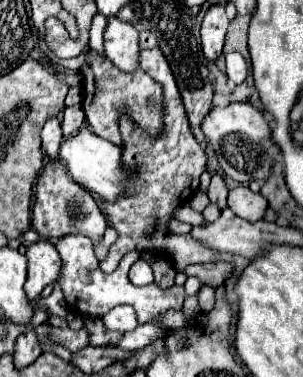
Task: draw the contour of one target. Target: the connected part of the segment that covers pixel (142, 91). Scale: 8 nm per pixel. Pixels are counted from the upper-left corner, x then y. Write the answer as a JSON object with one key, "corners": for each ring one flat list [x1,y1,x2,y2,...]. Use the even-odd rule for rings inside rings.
{"corners":[[47,50,49,58,57,64,57,66,67,66,75,72,81,72,83,76,83,86,85,86,85,116,87,116,87,124,89,128,121,146,121,132,119,132,119,116,121,114,127,114,131,116,131,120,137,120,135,124,139,124,139,128,147,130,149,136,159,136,159,132,163,130,163,86,159,82,155,82,151,76,147,76,147,72,143,72,141,68,137,68,135,72,121,72,119,68,115,68,115,64,111,64,109,60,105,58,99,58,95,56,91,50,87,50,83,56,77,56,77,58,71,58,71,60,61,60,61,58,55,58,49,50]]}

